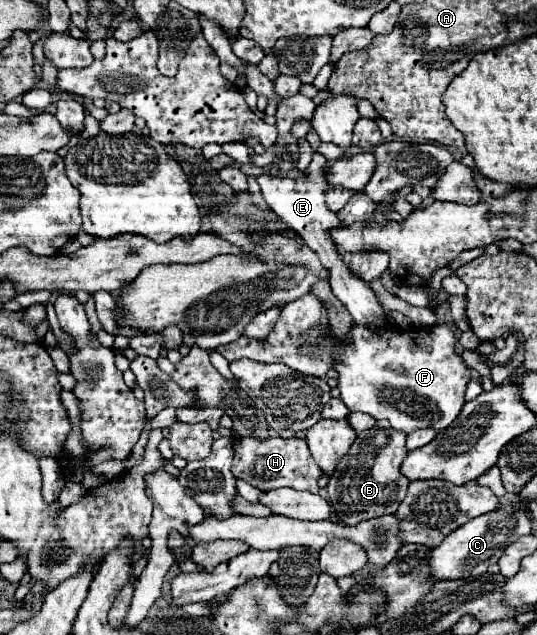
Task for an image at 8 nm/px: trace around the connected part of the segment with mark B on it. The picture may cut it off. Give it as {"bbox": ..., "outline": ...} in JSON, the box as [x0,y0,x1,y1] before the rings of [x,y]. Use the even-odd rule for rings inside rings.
{"bbox":[328,420,410,526],"outline":[[[376,420],[370,434],[372,436],[366,436],[366,432],[358,434],[356,442],[340,460],[328,482],[328,500],[336,512],[336,520],[348,526],[358,524],[360,520],[394,514],[410,484],[410,480],[400,472],[400,466],[408,454],[406,432],[394,430],[388,420]]]}

